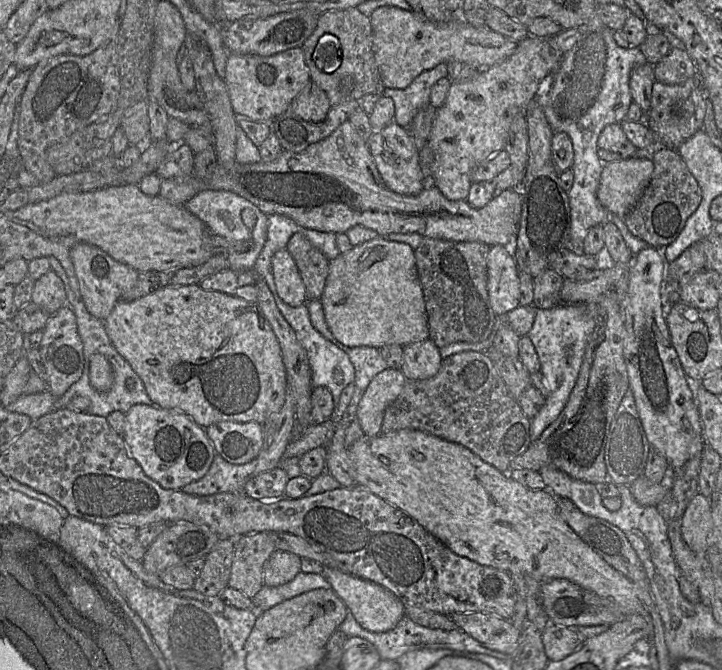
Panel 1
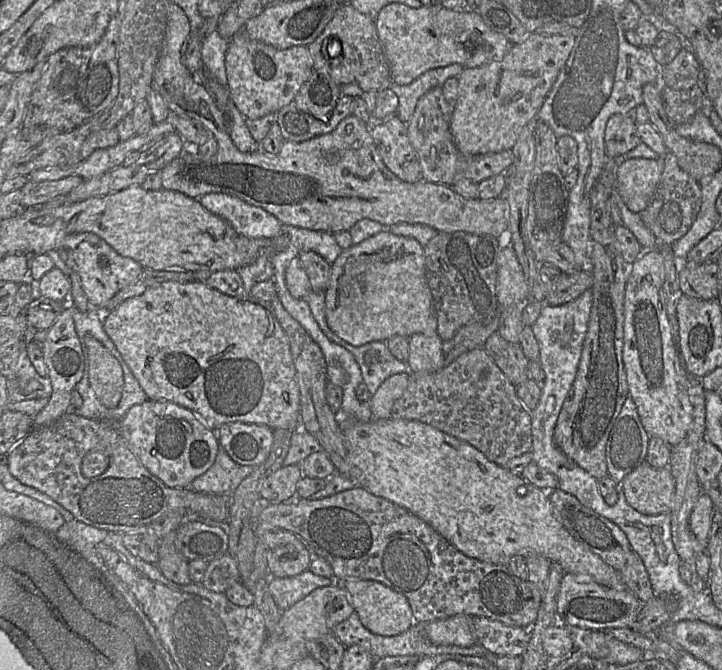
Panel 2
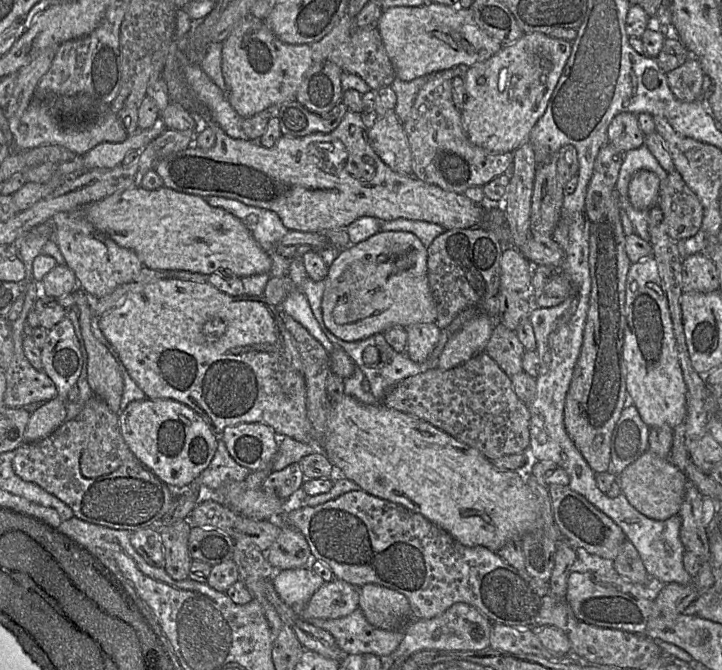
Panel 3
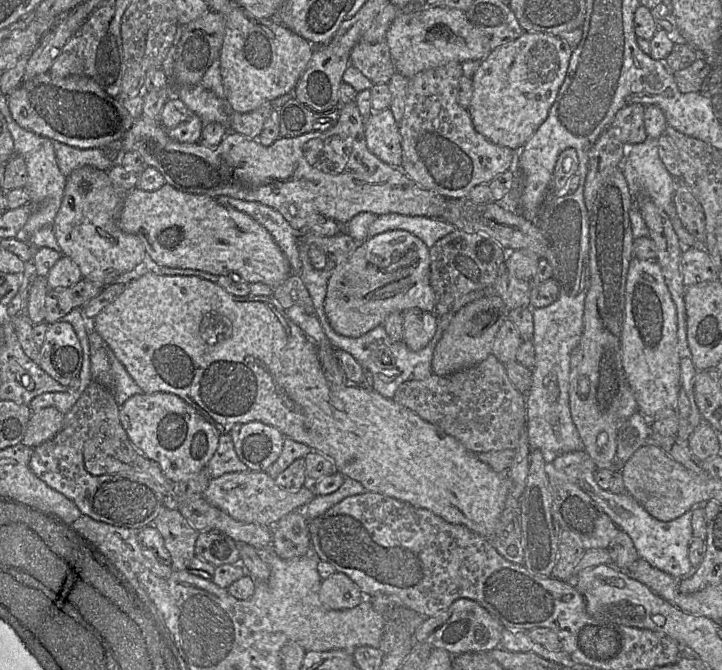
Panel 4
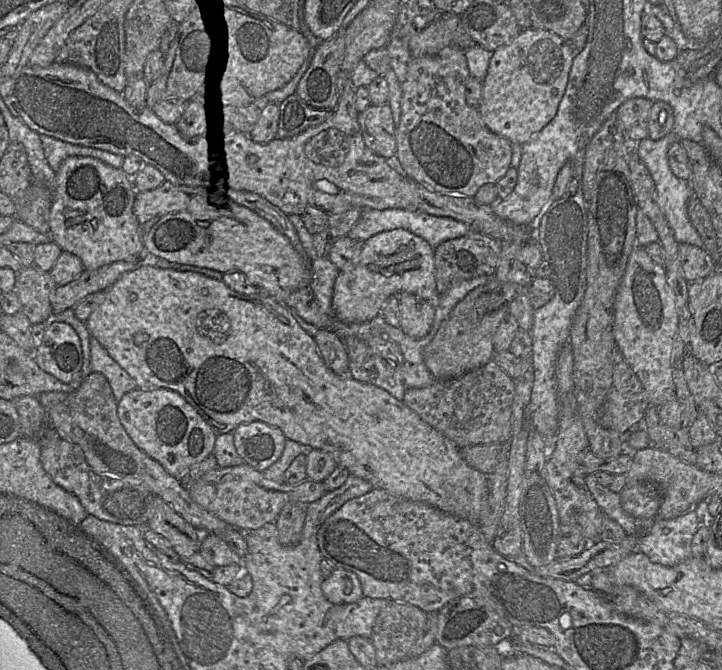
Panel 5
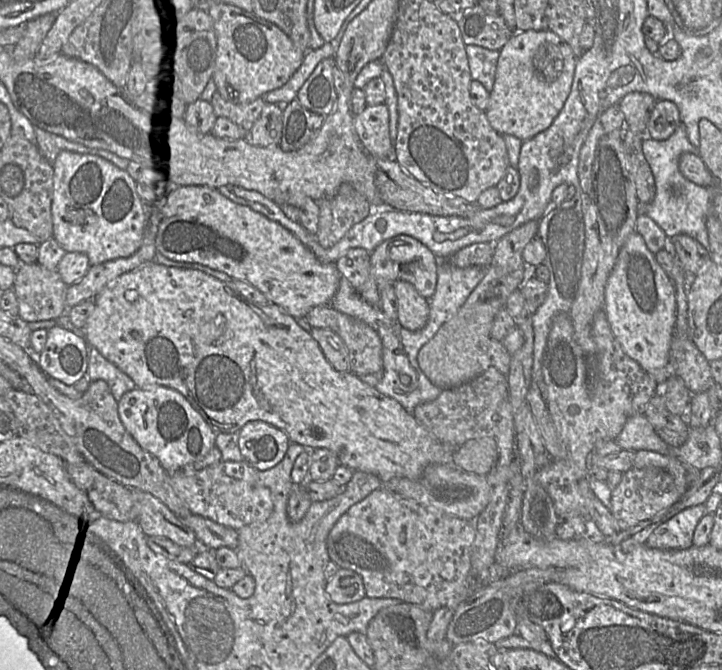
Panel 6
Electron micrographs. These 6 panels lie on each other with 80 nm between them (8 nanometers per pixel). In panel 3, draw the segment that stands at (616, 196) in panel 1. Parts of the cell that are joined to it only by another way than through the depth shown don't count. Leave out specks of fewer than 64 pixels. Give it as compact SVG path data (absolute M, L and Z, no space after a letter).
M639 170L628 185L628 199L633 208L644 210L657 206L660 180L650 171Z

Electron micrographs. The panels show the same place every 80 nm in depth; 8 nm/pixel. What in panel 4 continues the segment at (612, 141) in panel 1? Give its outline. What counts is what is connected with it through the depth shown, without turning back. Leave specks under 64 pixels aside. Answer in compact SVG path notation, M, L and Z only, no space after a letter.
M630 104L616 113L610 126L623 144L635 145L647 140L643 121L644 110L645 106L641 104Z

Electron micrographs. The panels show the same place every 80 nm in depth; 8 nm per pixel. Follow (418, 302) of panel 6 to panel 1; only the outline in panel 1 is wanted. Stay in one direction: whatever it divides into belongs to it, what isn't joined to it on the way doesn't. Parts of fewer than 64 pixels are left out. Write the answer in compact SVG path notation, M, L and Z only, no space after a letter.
M427 338L403 347L401 371L406 379L428 379L440 371L442 361L440 349Z

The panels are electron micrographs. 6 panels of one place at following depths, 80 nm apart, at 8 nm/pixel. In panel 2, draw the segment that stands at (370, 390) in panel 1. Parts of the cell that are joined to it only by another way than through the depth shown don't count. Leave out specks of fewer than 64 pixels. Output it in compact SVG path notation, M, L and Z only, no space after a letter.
M410 372L395 374L387 378L368 401L373 419L387 419L391 408L407 387Z

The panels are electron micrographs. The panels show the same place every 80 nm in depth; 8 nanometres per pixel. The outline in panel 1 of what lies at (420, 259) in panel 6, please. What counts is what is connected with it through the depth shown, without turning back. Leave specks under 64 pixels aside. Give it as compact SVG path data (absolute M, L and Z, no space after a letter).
M378 237L340 253L330 262L320 300L328 328L338 341L348 347L382 349L390 344L404 347L429 336L415 250L407 243Z

